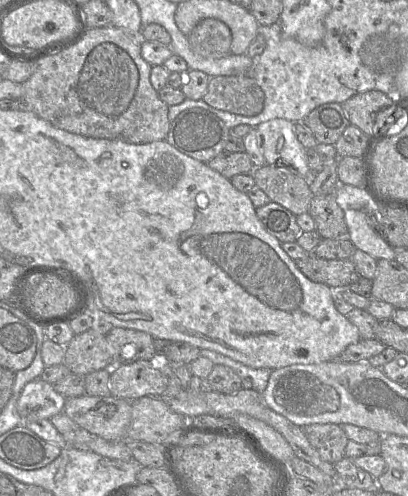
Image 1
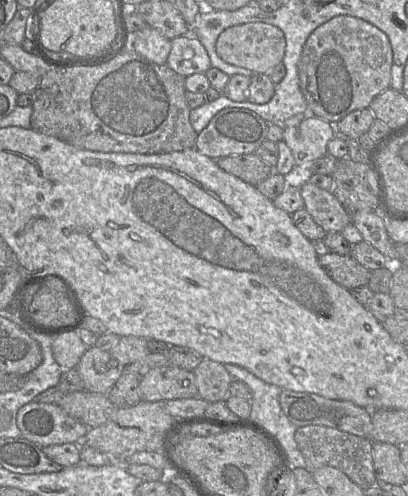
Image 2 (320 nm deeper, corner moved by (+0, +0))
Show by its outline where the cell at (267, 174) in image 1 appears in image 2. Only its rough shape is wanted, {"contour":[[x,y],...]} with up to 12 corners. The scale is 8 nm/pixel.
{"contour":[[300,187],[304,209],[326,233],[341,232],[350,213],[332,191]]}

